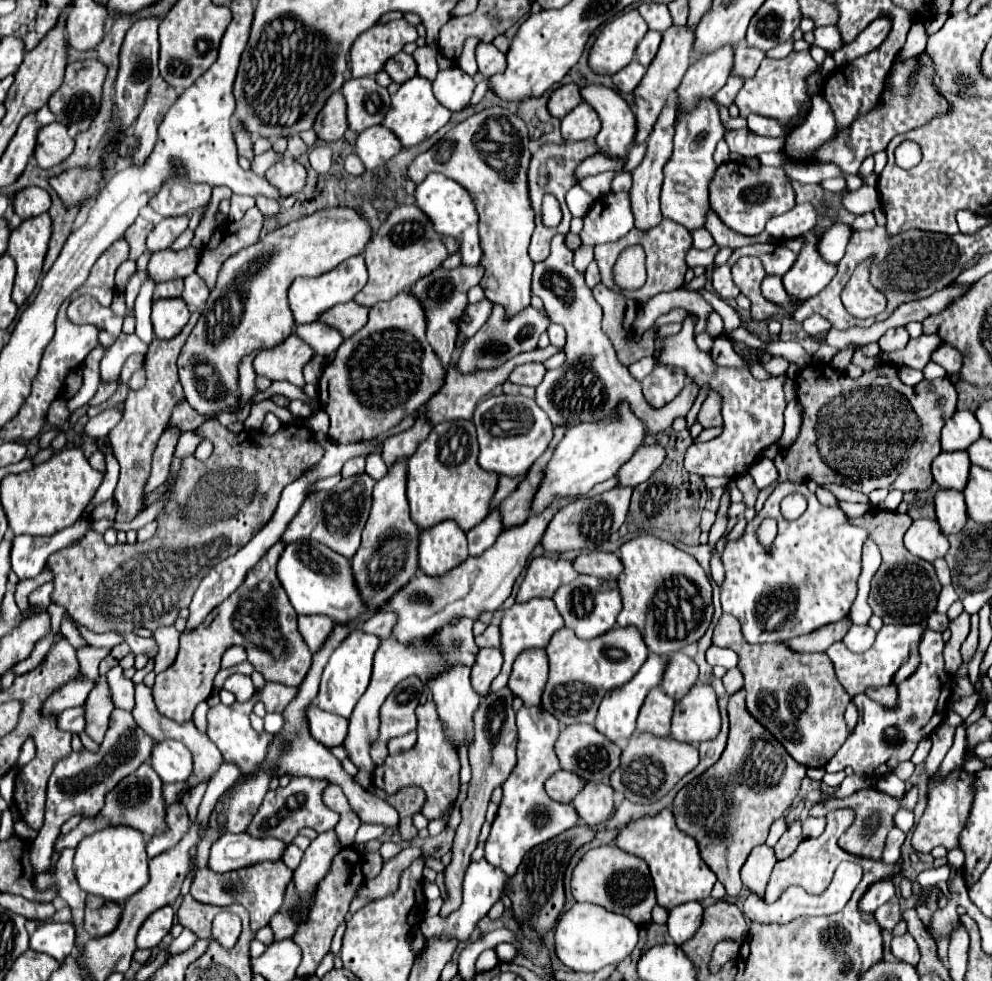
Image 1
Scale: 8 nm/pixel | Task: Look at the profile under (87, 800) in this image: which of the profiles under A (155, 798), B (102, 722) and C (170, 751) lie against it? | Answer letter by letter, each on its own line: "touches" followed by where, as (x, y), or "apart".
A: touches (119, 782)
B: touches (108, 726)
C: touches (151, 751)

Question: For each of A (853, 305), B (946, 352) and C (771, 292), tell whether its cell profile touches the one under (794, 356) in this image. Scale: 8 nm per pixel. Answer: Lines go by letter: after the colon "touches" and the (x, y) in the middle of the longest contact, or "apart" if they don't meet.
A: apart
B: apart
C: apart

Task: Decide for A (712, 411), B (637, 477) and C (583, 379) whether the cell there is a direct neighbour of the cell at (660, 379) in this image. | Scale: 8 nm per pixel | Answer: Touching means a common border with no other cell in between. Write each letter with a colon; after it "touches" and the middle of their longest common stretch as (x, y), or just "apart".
A: apart
B: apart
C: touches (661, 406)

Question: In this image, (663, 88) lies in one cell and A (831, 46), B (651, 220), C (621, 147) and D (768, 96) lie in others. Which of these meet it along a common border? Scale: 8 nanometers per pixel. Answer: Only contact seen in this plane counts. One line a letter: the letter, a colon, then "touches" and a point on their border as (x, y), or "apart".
A: apart
B: touches (656, 119)
C: touches (635, 122)
D: apart

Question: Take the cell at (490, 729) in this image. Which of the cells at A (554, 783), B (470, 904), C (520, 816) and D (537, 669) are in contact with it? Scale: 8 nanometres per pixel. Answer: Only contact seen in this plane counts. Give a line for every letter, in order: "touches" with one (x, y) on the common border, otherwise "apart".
A: apart
B: touches (461, 893)
C: touches (515, 749)
D: touches (510, 690)

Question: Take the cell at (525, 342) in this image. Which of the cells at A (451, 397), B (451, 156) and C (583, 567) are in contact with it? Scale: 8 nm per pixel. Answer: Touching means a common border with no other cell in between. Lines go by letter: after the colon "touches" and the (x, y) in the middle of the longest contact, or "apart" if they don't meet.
A: touches (490, 368)
B: touches (504, 311)
C: apart

